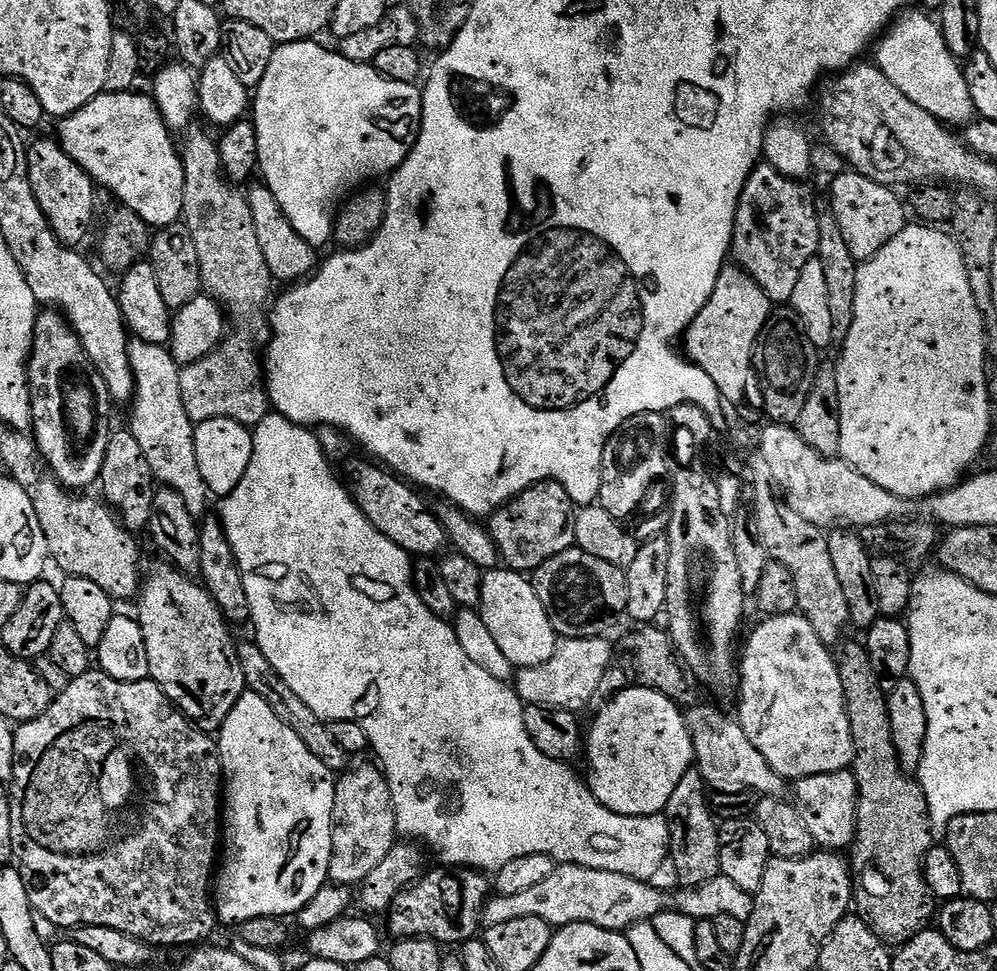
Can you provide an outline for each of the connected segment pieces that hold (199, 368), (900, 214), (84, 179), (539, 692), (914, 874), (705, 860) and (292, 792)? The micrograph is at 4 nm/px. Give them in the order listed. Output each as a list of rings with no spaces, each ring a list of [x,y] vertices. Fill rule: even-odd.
[[[194,122],[185,129],[183,136],[185,142],[182,142],[181,160],[183,162],[183,219],[185,225],[193,234],[194,245],[198,250],[198,261],[201,267],[201,282],[203,284],[203,291],[207,295],[211,296],[213,300],[217,300],[221,308],[225,309],[229,317],[232,316],[236,321],[231,321],[230,331],[225,335],[224,339],[220,341],[220,346],[213,350],[210,355],[204,356],[198,362],[193,364],[186,364],[181,367],[180,370],[180,385],[182,386],[182,406],[186,406],[186,414],[190,414],[193,424],[197,425],[202,422],[206,422],[208,419],[232,419],[236,423],[243,424],[245,426],[255,426],[261,424],[263,420],[270,415],[270,401],[268,398],[268,386],[266,383],[266,377],[264,374],[264,366],[262,363],[262,345],[269,339],[270,336],[270,301],[273,299],[274,281],[272,278],[272,271],[270,266],[266,266],[266,258],[262,254],[262,249],[258,243],[258,234],[254,230],[254,219],[252,217],[252,210],[250,210],[247,197],[224,175],[223,166],[221,164],[221,158],[218,150],[218,142],[208,134],[209,129],[200,122]]]
[[[845,170],[831,179],[830,214],[835,218],[850,253],[858,263],[870,259],[908,225],[907,207],[889,185],[866,178],[855,170]]]
[[[59,139],[36,140],[33,144],[31,141],[27,150],[30,186],[34,186],[34,196],[42,206],[42,214],[46,214],[50,228],[67,248],[79,249],[96,216],[96,181],[82,170],[82,166],[78,166],[78,162],[74,162],[74,158],[70,158],[70,154],[64,152]]]
[[[578,638],[577,640],[561,639],[556,645],[550,662],[542,662],[542,666],[521,668],[515,673],[514,687],[525,705],[555,709],[568,709],[580,714],[588,703],[596,700],[598,682],[602,682],[602,674],[613,667],[612,648],[607,639]]]
[[[863,643],[846,644],[839,649],[838,663],[846,698],[846,714],[850,718],[850,732],[854,734],[856,747],[856,756],[850,769],[856,776],[856,838],[850,848],[854,912],[866,922],[866,926],[870,926],[870,930],[874,930],[883,944],[903,946],[909,944],[919,932],[925,931],[938,912],[938,901],[928,889],[924,877],[924,859],[934,847],[934,829],[928,817],[930,806],[919,779],[905,772],[898,762],[898,750],[894,750],[894,734],[890,734],[888,693],[879,685],[870,654]]]
[[[693,766],[686,774],[682,774],[682,782],[674,786],[674,794],[670,794],[670,802],[666,809],[666,819],[670,830],[670,859],[677,867],[679,883],[686,888],[697,888],[706,882],[713,880],[715,876],[721,875],[720,871],[720,829],[718,821],[712,817],[712,808],[708,805],[709,789],[706,787],[700,769]]]
[[[245,691],[244,696],[238,698],[234,710],[230,710],[230,718],[226,718],[226,722],[218,733],[218,747],[220,749],[220,765],[224,768],[222,859],[219,861],[218,875],[214,880],[214,903],[219,923],[239,926],[245,924],[250,918],[295,917],[322,890],[324,885],[329,883],[328,871],[332,857],[332,811],[336,797],[337,777],[326,766],[322,766],[322,762],[318,762],[318,758],[314,758],[314,754],[308,749],[306,742],[302,742],[302,738],[298,738],[298,734],[294,734],[294,730],[290,730],[290,726],[286,726],[286,722],[282,722],[282,718],[278,718],[278,714],[274,714],[274,710],[270,710],[270,706],[262,697],[250,691]]]

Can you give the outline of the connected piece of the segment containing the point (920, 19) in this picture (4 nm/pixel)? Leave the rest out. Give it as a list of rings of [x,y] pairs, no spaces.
[[[916,11],[901,15],[879,37],[874,63],[914,106],[922,106],[926,114],[945,126],[967,126],[977,119],[977,114],[961,61],[947,48],[939,23],[931,15]]]

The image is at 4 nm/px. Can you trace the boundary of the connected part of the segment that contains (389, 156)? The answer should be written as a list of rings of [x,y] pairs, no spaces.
[[[299,40],[277,47],[266,69],[266,78],[262,78],[260,87],[254,92],[254,123],[258,172],[264,175],[263,183],[278,198],[278,205],[294,230],[298,230],[310,246],[320,250],[327,240],[333,239],[341,205],[361,186],[372,182],[367,180],[395,172],[412,153],[420,137],[424,98],[416,84],[387,80],[371,64],[359,64],[340,55],[339,51],[332,49],[331,52],[316,43],[320,42]]]

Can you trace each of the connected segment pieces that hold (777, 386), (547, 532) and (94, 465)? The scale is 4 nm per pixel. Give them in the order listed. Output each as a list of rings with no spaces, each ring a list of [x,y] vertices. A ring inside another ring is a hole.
[[[791,306],[773,307],[752,351],[752,367],[756,369],[764,412],[769,416],[767,419],[774,424],[795,425],[816,377],[818,350],[810,342],[806,326],[802,326],[802,318],[798,318]]]
[[[543,480],[519,492],[490,517],[490,531],[500,550],[503,563],[514,572],[535,573],[542,562],[576,547],[576,514],[578,505],[566,494],[566,486],[557,480]]]
[[[59,319],[57,328],[44,328],[37,323],[32,331],[32,350],[28,357],[28,386],[32,390],[32,426],[36,444],[46,462],[60,479],[60,483],[69,490],[88,490],[100,479],[102,462],[106,458],[106,446],[114,431],[112,425],[112,407],[114,401],[108,392],[102,374],[94,362],[84,352],[82,342],[69,327],[65,319]]]

